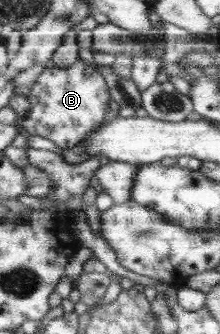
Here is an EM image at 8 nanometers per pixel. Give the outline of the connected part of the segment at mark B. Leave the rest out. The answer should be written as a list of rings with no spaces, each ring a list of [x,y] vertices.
[[[78,59],[69,67],[44,69],[34,80],[27,100],[31,104],[30,116],[20,124],[31,135],[48,138],[61,148],[73,148],[92,130],[97,130],[104,121],[110,104],[108,86],[98,72],[98,65]]]

